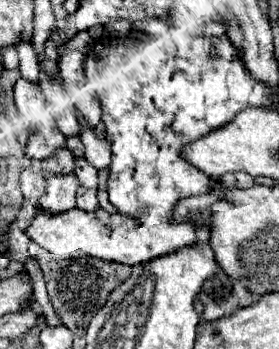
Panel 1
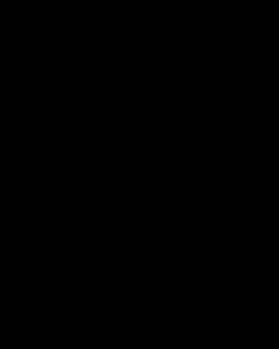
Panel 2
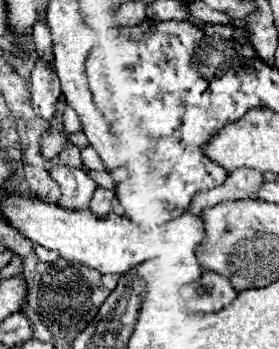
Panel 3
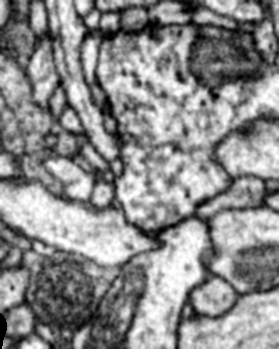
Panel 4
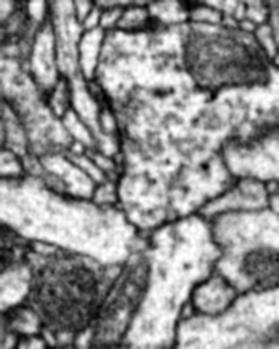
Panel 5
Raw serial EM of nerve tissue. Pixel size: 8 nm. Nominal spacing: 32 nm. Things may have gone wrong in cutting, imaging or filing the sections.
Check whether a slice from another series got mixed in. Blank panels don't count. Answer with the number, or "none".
none

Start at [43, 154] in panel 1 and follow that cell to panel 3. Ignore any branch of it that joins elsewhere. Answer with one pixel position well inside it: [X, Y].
[53, 144]

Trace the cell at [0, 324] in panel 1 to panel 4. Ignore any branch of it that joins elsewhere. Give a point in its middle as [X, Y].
[21, 323]

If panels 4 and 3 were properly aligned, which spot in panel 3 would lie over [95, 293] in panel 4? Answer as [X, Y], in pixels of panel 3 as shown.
[97, 299]

